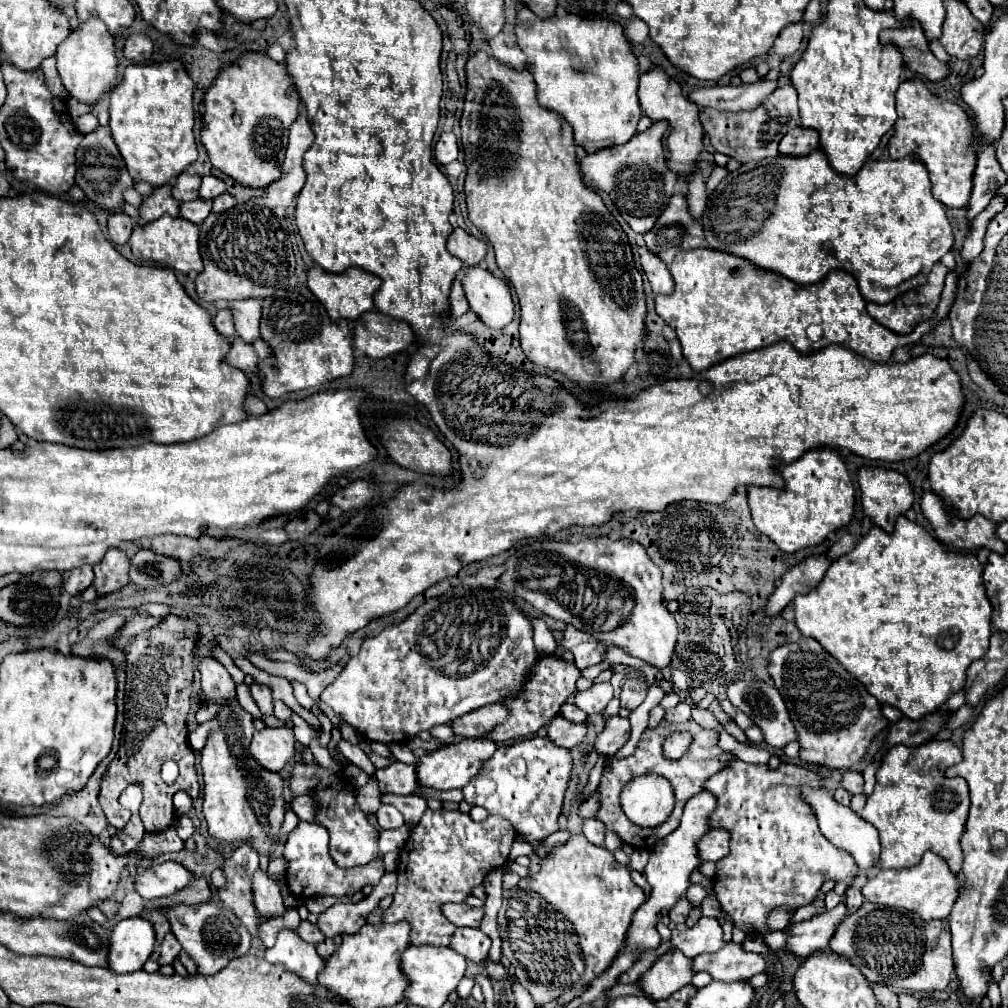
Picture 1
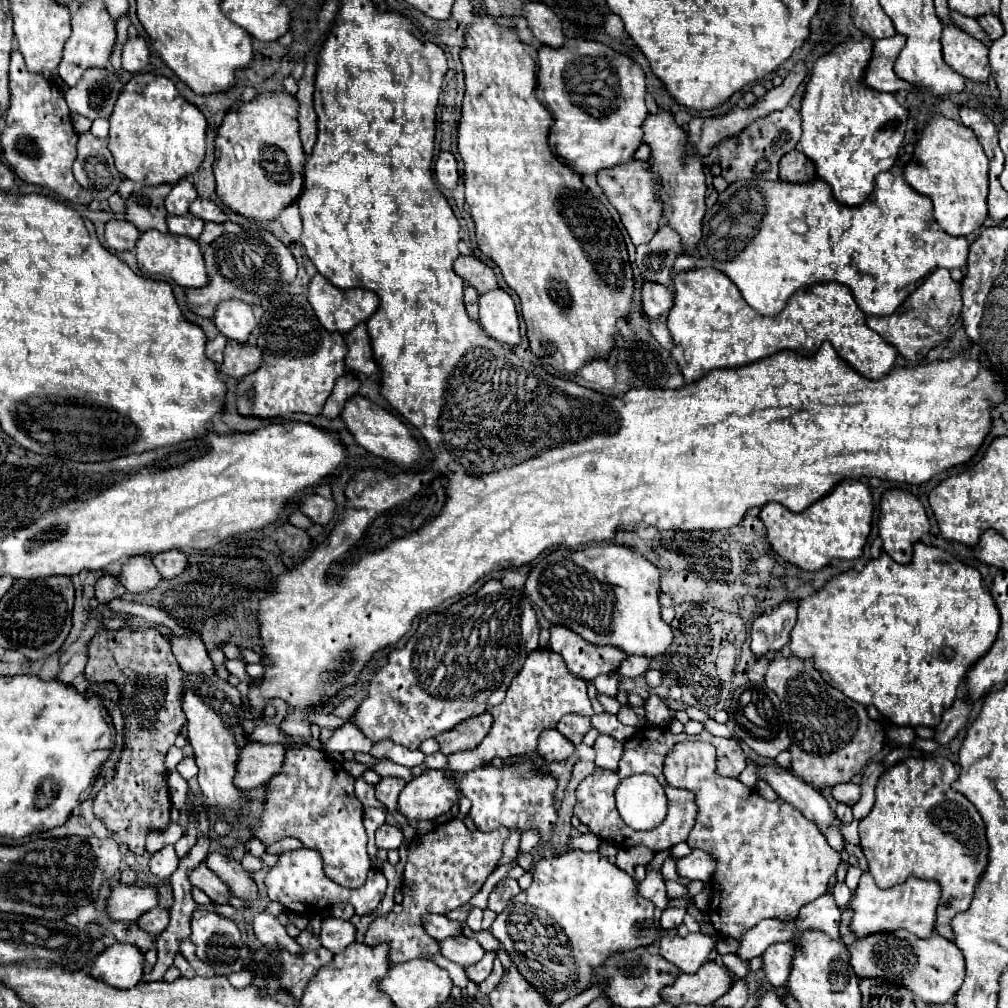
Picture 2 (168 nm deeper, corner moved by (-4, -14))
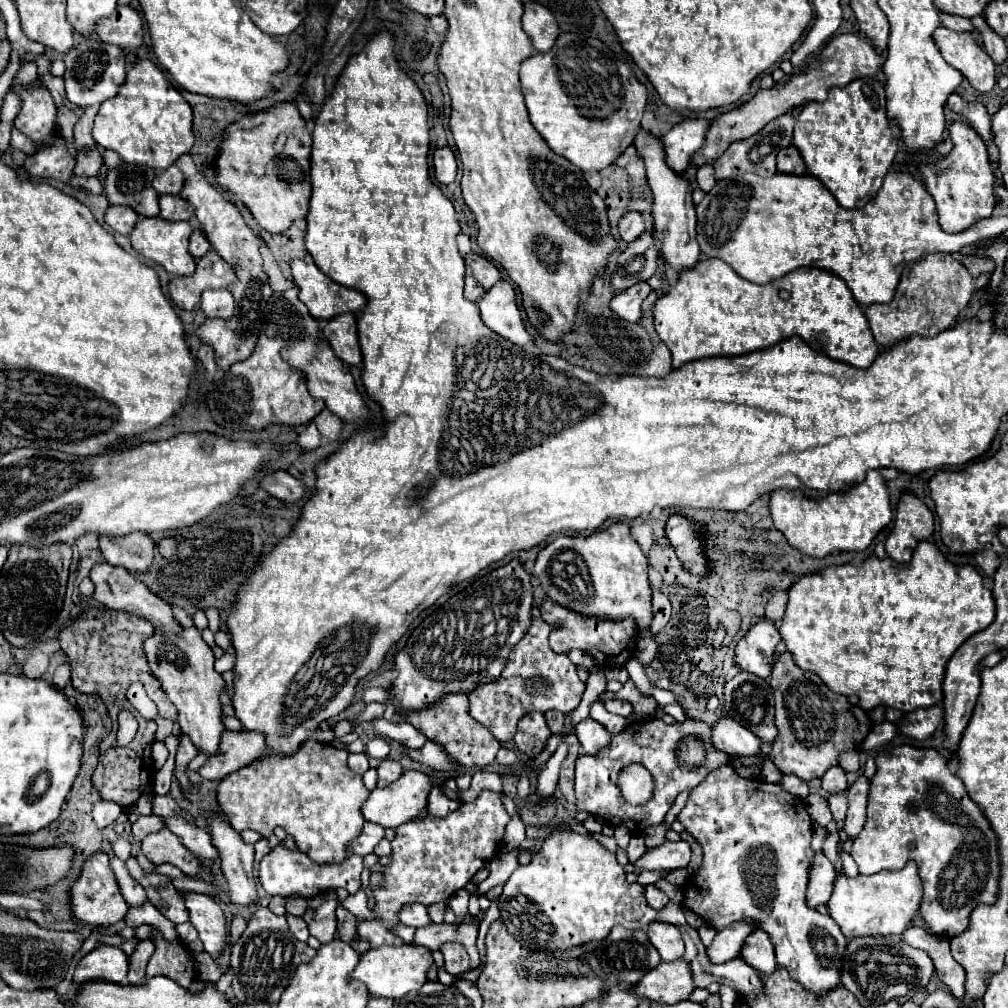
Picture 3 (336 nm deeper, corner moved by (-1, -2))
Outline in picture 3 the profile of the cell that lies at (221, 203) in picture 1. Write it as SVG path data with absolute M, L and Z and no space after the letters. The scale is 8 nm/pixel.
M195 228L195 230L193 230L193 234L191 234L189 254L193 254L195 258L201 258L203 254L207 254L207 252L209 252L209 248L211 248L211 244L207 242L205 234L203 234L199 228Z

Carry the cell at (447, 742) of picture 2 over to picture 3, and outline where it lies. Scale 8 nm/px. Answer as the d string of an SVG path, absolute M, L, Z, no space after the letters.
M467 694L445 696L445 700L437 700L433 708L425 708L425 712L413 712L413 716L405 716L405 722L415 724L415 728L421 730L423 736L427 736L427 740L441 744L441 748L445 748L445 752L449 752L449 756L453 756L453 760L457 760L457 764L461 764L463 768L481 770L491 766L495 762L497 750L501 748L493 734L489 734L485 726L469 716Z

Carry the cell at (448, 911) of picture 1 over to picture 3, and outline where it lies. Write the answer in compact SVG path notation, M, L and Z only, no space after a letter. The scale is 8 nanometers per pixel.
M407 904L405 908L401 908L399 912L399 920L405 926L427 926L429 924L429 916L427 916L427 908L423 904Z

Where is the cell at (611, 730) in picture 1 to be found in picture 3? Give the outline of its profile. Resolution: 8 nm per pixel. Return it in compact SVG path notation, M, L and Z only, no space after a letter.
M593 718L581 720L575 726L573 734L577 736L579 744L585 748L587 754L597 754L601 748L609 744L609 738L611 738L611 734L601 724L597 724Z

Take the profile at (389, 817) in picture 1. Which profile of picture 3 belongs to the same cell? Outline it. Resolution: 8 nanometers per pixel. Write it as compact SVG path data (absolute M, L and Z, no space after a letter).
M365 822L357 840L353 840L353 844L349 844L349 852L357 854L357 856L371 854L373 848L383 840L383 832L385 832L385 828L381 828L379 824Z

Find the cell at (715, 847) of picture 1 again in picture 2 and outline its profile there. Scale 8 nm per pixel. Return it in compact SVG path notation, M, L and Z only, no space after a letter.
M692 850L690 856L678 860L678 874L686 876L690 880L710 880L716 872L716 862L712 860L712 856L708 856L708 852L702 850Z

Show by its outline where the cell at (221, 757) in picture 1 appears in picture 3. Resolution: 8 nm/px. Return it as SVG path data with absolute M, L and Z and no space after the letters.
M185 628L183 632L163 632L155 630L149 640L145 640L143 646L145 658L149 662L149 670L157 680L161 682L163 690L171 698L171 702L177 708L177 722L181 726L181 732L187 734L193 744L199 748L199 756L195 756L187 768L199 770L205 760L219 750L219 738L225 730L221 722L221 702L219 702L219 690L225 686L223 678L213 670L213 650L209 644L201 638L197 628Z

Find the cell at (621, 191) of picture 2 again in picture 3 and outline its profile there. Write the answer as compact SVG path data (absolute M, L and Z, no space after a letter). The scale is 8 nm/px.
M627 212L621 220L619 220L619 236L625 242L633 242L637 240L643 232L645 232L645 222L643 216L639 212Z

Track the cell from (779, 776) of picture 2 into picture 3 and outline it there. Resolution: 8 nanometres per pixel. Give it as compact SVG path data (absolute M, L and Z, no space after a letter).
M721 716L713 724L711 746L727 754L753 756L755 752L759 752L761 740L753 732L749 732L745 726L741 726L737 720L731 720L729 716Z

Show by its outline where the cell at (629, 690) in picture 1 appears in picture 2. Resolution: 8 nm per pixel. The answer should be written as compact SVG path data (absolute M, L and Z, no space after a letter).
M619 690L618 692L618 702L620 702L620 710L618 710L618 720L622 724L628 724L628 726L638 726L638 716L634 712L634 708L628 704L628 693L624 690Z

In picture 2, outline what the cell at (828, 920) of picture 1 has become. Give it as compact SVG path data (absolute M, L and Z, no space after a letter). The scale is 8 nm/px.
M784 942L784 944L772 944L764 954L764 978L772 986L784 986L788 982L790 970L792 970L792 956L796 954L798 944Z

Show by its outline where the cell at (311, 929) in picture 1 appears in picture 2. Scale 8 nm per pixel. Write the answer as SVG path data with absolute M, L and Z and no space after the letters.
M302 930L302 932L300 932L300 936L296 938L296 942L298 942L298 944L302 944L302 948L304 948L304 950L318 950L318 948L322 946L322 944L320 944L320 940L318 940L318 938L314 938L308 930Z

